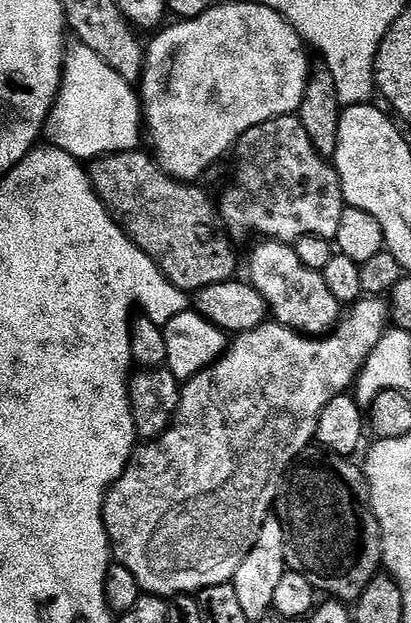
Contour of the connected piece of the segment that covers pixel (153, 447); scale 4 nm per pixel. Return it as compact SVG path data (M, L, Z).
M365 296L361 301L352 303L341 321L324 336L299 334L296 330L288 330L286 326L280 326L272 320L266 320L262 326L251 332L236 335L226 345L225 352L218 362L211 364L206 370L199 372L182 385L179 408L167 432L163 432L163 436L138 445L127 468L119 476L119 480L115 480L105 493L103 504L105 531L109 537L109 549L116 565L127 568L127 572L131 572L135 580L139 580L145 594L156 594L158 598L166 600L174 596L193 596L215 584L232 582L235 572L239 572L239 564L243 564L251 548L255 548L263 524L271 517L271 511L274 509L282 486L285 485L285 475L289 473L290 466L296 462L300 454L310 449L311 443L316 439L319 416L323 408L327 408L327 404L331 404L335 396L346 393L356 383L357 376L361 373L361 365L365 363L367 356L371 356L375 344L379 344L390 322L388 305L380 297Z

